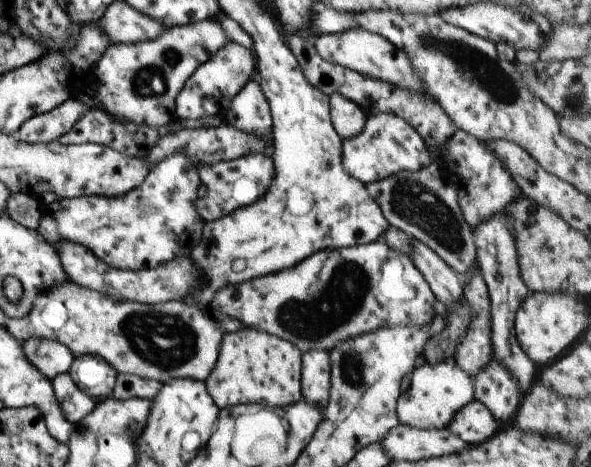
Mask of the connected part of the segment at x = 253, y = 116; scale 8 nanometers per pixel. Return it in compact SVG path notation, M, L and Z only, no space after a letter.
M256 75L233 97L231 107L227 107L222 120L239 131L261 139L272 139L271 110Z

